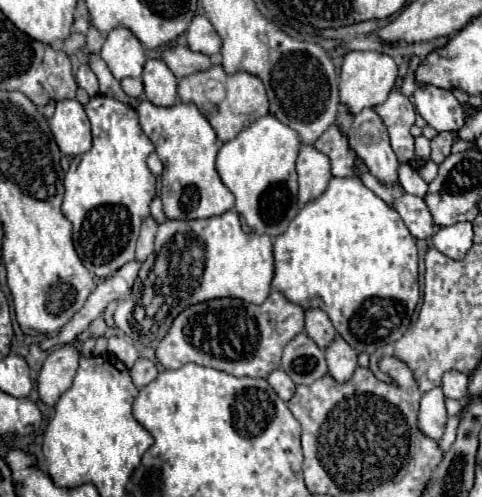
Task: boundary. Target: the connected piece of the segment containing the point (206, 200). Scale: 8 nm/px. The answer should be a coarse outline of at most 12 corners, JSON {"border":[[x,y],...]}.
{"border":[[192,102],[136,106],[170,220],[234,208],[218,138]]}

